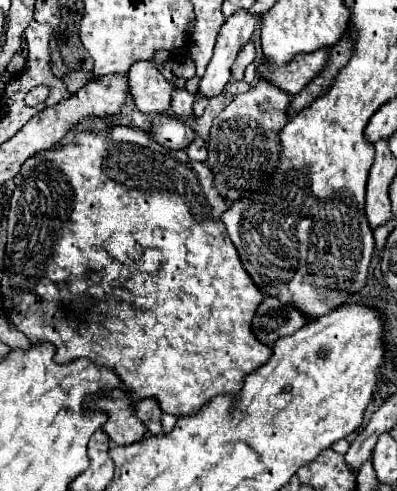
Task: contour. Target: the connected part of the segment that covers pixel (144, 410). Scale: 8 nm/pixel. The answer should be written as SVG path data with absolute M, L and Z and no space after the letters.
M153 397L151 399L141 399L137 401L137 417L141 421L145 421L147 429L153 433L153 435L161 435L163 433L163 427L161 427L161 417L163 417L163 411L159 407L159 401L155 401Z

